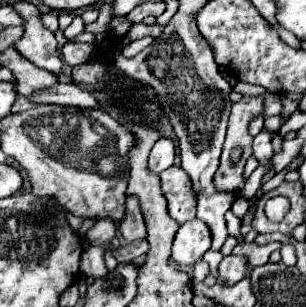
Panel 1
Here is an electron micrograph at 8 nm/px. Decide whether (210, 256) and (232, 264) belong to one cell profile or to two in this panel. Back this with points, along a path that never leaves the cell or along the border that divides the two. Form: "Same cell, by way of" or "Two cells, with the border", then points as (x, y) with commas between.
Two cells, with the border (220, 282), (218, 270), (221, 261), (223, 261), (224, 259), (224, 256)

